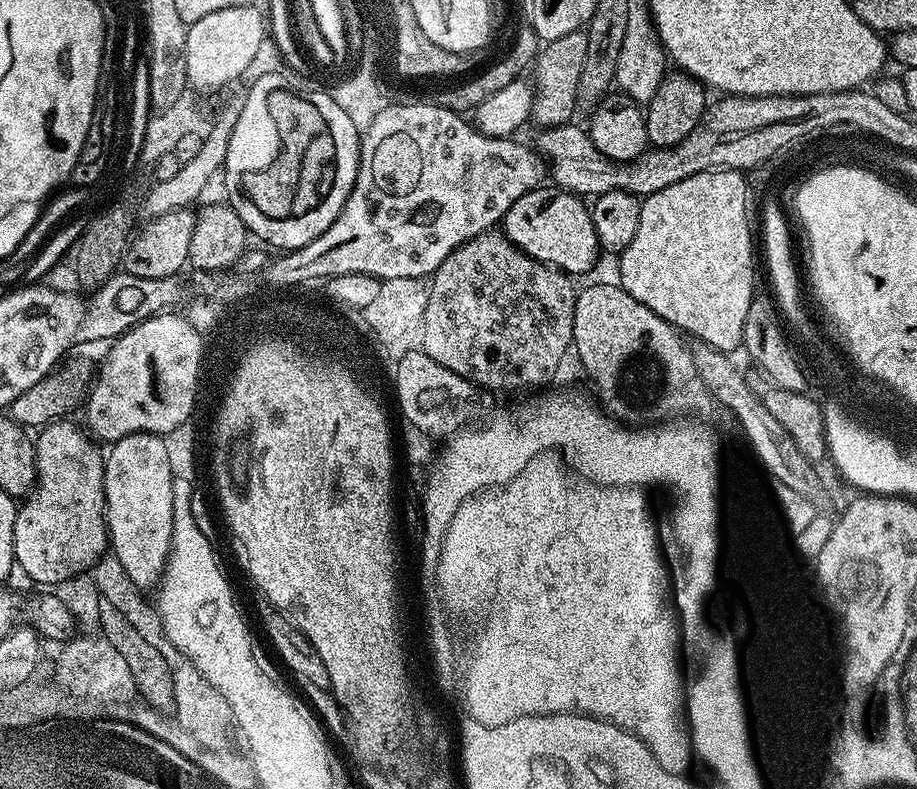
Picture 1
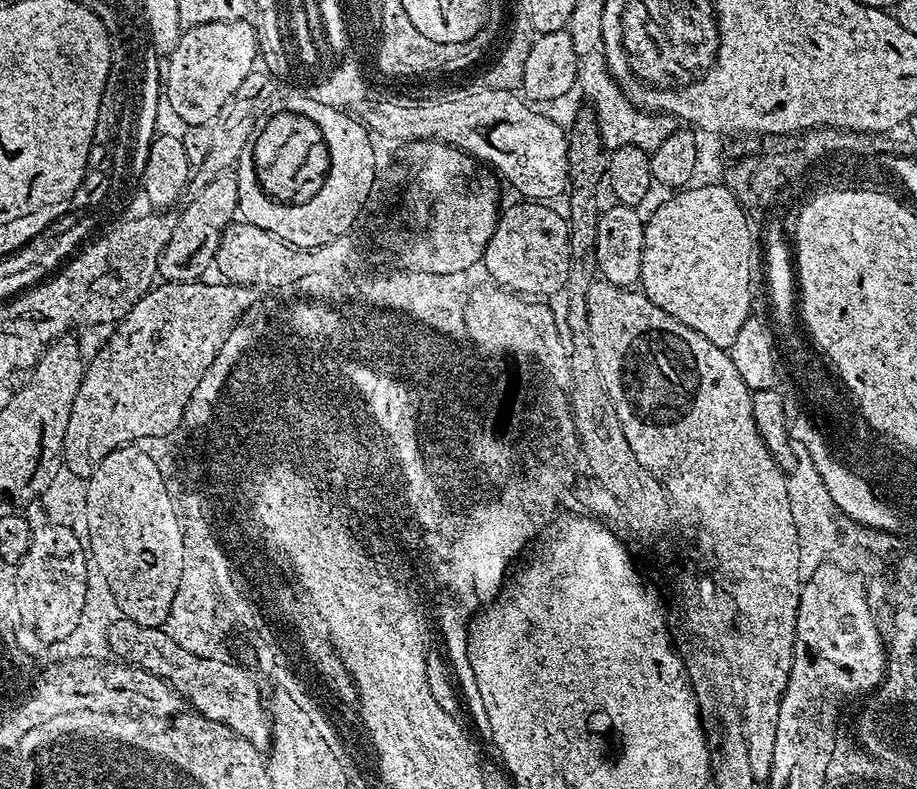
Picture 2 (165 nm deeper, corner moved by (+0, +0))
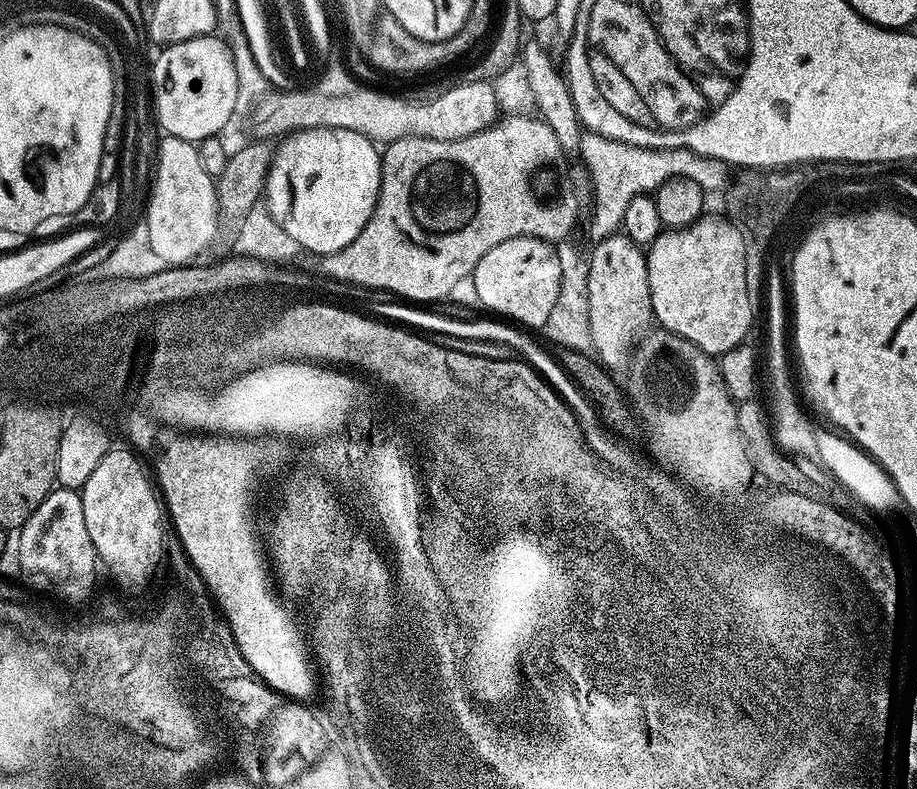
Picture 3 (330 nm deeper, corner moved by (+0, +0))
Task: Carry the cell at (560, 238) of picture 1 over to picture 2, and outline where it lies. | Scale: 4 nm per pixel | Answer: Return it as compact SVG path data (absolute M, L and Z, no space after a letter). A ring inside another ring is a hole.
M519 202L513 208L499 213L496 229L484 248L482 268L497 280L501 289L514 292L524 298L548 298L563 289L568 268L568 221L555 212L555 207L544 202Z

